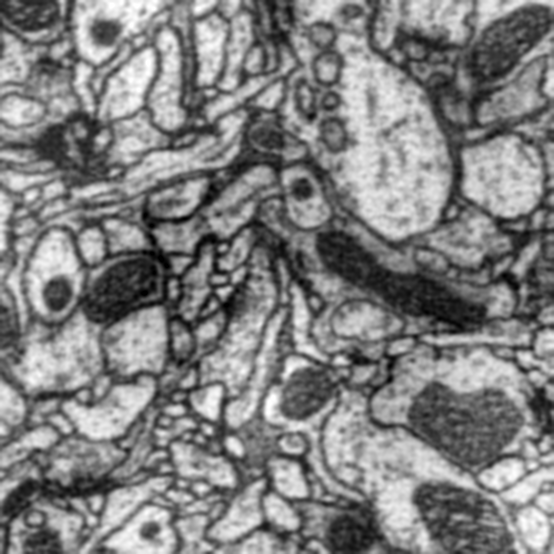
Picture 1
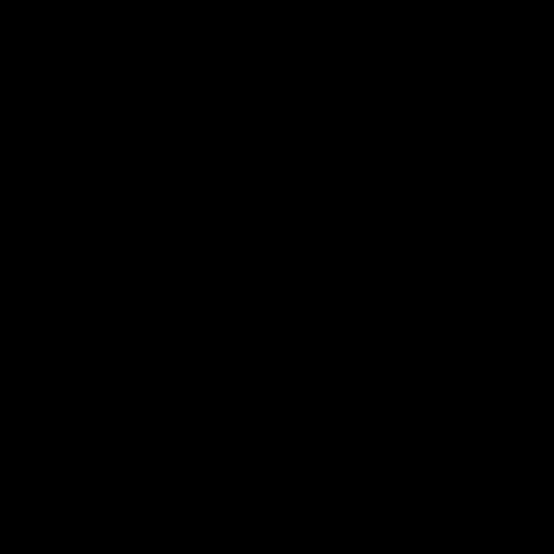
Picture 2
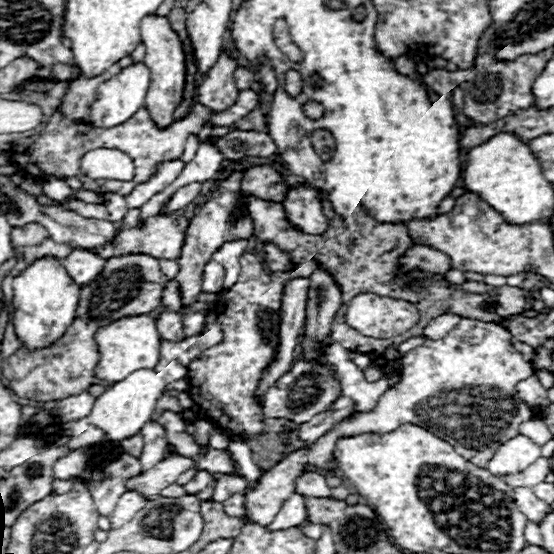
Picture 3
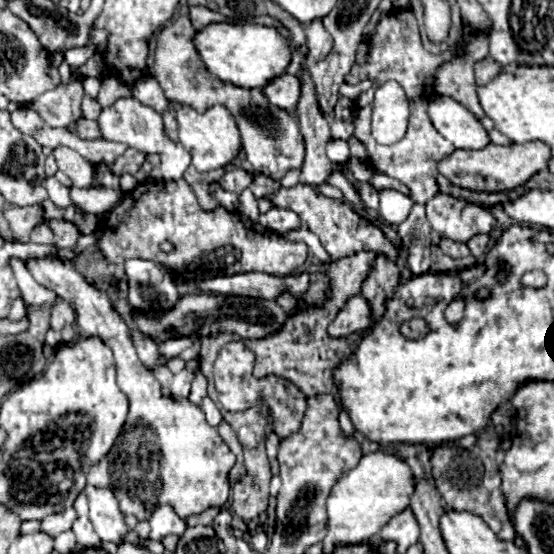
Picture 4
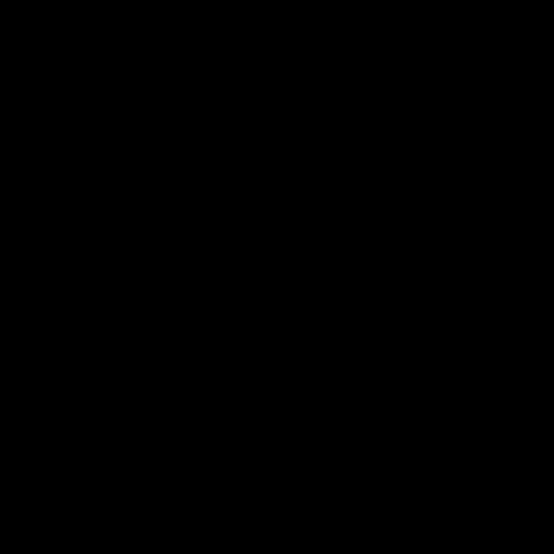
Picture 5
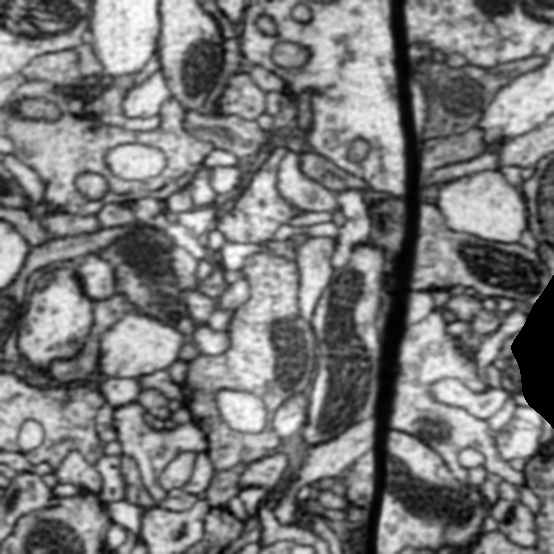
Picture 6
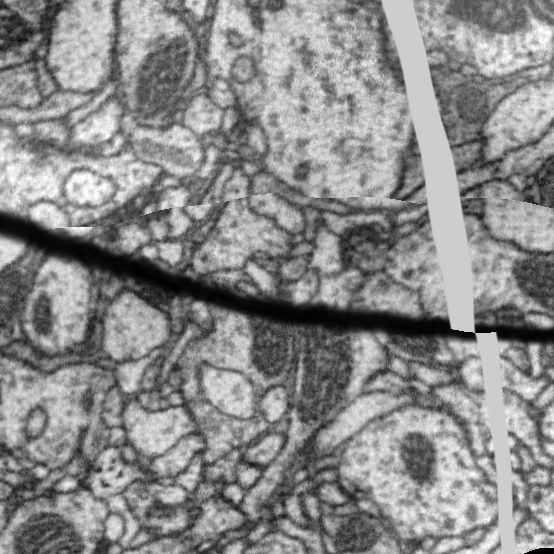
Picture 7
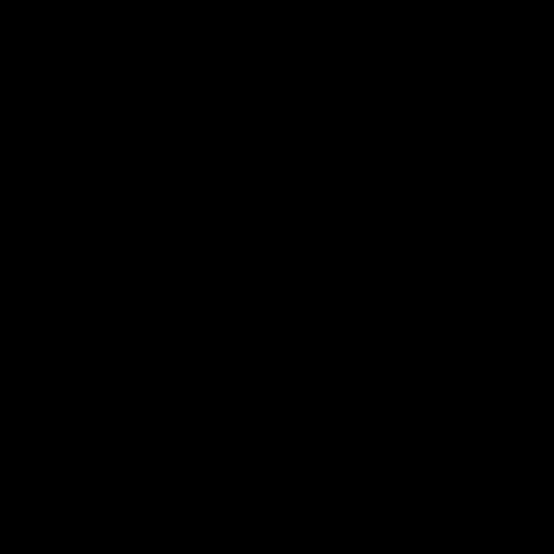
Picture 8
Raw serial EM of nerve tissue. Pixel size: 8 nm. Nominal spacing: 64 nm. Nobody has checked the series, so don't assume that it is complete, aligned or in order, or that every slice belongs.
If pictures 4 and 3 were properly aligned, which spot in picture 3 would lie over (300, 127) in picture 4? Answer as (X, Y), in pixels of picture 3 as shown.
(119, 256)

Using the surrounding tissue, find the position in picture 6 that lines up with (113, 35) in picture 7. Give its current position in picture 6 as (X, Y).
(153, 22)

